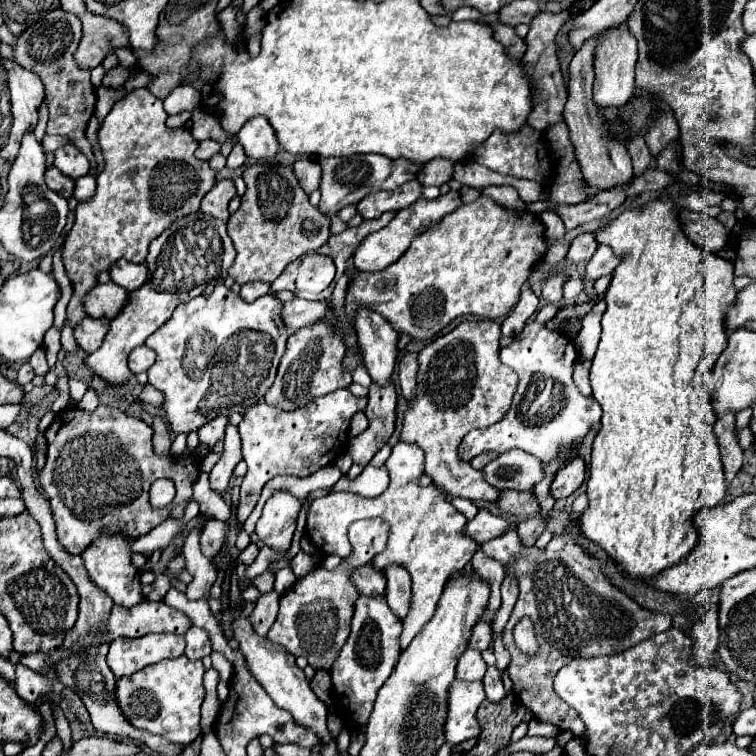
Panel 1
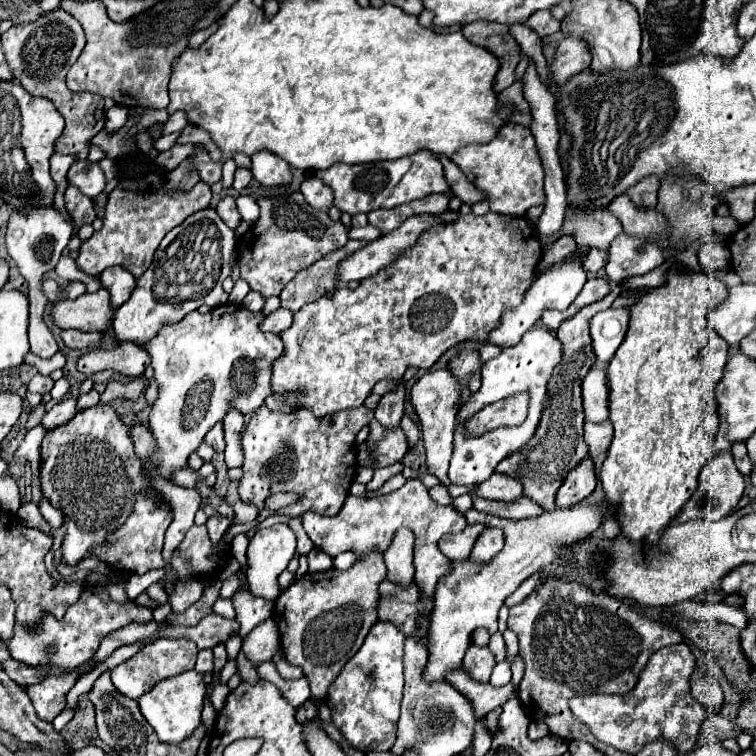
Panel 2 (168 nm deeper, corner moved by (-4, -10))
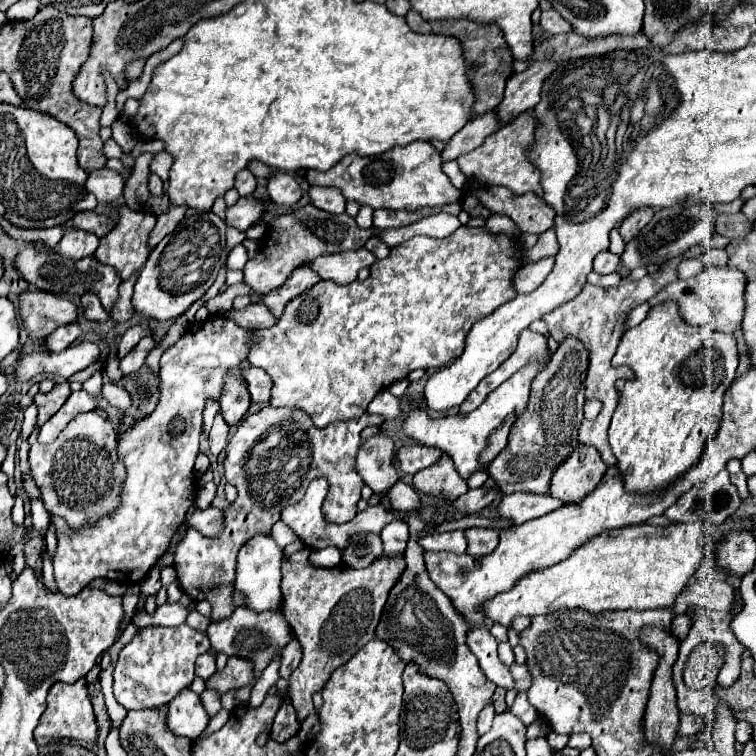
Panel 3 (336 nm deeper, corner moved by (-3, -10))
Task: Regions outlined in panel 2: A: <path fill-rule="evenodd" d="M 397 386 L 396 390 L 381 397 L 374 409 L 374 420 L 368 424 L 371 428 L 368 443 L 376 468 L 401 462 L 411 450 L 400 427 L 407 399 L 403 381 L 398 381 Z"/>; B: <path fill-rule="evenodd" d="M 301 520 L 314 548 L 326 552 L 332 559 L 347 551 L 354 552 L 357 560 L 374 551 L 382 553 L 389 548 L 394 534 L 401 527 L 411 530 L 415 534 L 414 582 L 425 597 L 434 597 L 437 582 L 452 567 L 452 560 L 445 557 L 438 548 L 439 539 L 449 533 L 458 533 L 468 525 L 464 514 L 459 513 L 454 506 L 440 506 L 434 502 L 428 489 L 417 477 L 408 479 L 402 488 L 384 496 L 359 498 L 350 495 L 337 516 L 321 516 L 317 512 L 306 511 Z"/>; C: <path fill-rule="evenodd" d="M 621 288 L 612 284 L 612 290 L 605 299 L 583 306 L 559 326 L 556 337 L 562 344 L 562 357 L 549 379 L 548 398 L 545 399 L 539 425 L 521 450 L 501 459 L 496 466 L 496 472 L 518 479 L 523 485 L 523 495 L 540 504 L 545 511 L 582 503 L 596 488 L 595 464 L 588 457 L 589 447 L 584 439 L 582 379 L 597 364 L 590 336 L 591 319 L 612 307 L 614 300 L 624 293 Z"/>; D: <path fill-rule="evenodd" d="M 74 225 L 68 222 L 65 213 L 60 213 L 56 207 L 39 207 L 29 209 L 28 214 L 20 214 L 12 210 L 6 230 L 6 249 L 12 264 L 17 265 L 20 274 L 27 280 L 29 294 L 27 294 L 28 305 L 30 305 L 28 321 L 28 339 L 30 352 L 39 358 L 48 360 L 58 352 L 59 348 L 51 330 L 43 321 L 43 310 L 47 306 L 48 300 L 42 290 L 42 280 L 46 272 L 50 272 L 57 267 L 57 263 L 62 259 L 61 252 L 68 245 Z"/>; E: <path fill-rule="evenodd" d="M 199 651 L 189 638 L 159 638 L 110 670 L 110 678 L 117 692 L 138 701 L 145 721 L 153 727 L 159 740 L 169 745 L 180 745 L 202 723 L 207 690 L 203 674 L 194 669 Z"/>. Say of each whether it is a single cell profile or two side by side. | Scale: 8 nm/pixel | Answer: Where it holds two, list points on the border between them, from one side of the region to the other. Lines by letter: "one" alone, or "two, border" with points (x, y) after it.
A: two, border (374, 418), (384, 427), (399, 427)
B: one
C: two, border (587, 457), (564, 478), (558, 487), (555, 495), (556, 506)
D: one
E: two, border (193, 669), (166, 677), (157, 682), (148, 691), (143, 693), (138, 700)

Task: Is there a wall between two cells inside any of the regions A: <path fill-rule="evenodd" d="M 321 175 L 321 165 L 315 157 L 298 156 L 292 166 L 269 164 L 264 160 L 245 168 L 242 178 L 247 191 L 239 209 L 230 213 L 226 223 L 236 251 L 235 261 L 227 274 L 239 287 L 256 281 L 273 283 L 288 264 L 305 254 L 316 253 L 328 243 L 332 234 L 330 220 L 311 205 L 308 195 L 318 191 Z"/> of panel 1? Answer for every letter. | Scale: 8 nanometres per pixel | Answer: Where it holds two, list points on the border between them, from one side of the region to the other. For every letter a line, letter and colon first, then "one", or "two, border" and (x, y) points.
A: two, border (292, 166), (298, 184), (307, 194)

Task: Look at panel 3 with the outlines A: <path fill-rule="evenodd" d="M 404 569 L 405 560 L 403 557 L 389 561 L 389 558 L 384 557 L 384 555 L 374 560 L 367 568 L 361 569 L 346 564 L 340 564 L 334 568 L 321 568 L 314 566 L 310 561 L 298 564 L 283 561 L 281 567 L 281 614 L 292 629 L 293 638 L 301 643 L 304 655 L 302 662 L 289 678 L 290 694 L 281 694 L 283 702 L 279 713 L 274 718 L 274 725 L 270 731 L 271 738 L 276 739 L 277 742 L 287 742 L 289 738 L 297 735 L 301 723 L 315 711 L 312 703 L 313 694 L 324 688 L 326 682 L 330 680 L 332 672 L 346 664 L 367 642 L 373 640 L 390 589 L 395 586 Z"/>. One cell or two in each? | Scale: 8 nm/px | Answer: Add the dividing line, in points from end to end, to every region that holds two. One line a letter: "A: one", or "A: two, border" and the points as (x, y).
A: two, border (288, 695), (295, 709), (300, 723)

